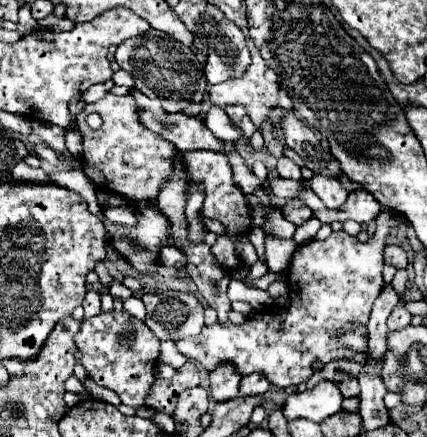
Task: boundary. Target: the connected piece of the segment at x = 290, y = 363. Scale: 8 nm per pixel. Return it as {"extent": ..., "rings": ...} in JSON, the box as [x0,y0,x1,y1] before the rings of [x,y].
{"extent":[177,211,403,389],"rings":[[[381,211],[377,217],[377,231],[375,235],[367,241],[361,243],[355,237],[347,235],[345,231],[339,233],[331,233],[325,241],[309,241],[305,245],[301,245],[295,251],[293,257],[293,265],[289,269],[289,297],[291,303],[289,307],[283,311],[281,309],[263,309],[253,317],[247,317],[245,323],[235,325],[231,321],[227,323],[213,323],[209,327],[203,327],[199,335],[195,337],[187,337],[187,339],[179,339],[177,341],[177,349],[181,355],[185,355],[187,359],[195,359],[203,369],[213,371],[219,363],[231,363],[235,367],[235,371],[239,375],[251,375],[251,373],[261,373],[267,377],[267,381],[279,389],[283,387],[293,387],[299,385],[303,381],[307,381],[313,371],[315,365],[325,365],[329,361],[339,361],[339,359],[347,359],[347,361],[357,361],[357,363],[365,363],[367,355],[365,353],[357,353],[351,351],[347,345],[339,343],[339,337],[347,331],[351,331],[355,325],[367,325],[369,317],[371,317],[371,309],[375,299],[379,297],[381,289],[383,289],[383,279],[381,279],[381,269],[383,269],[383,239],[387,237],[389,229],[399,227],[403,223],[403,217],[399,213],[389,213],[389,211]]]}

